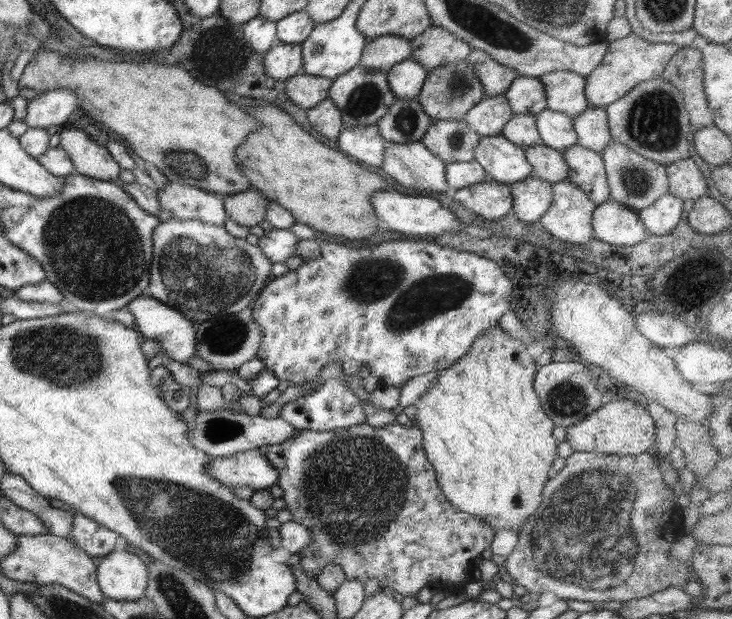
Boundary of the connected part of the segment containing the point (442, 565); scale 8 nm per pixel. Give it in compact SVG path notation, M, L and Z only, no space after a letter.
M365 421L356 425L348 424L348 427L339 427L330 431L317 432L309 429L297 430L283 442L259 446L258 451L269 461L269 464L277 471L276 485L281 489L281 497L284 509L291 513L292 521L304 526L310 532L310 541L296 554L300 569L312 579L327 566L336 564L341 567L347 580L356 580L365 584L367 580L377 580L378 589L387 588L394 590L398 598L404 596L417 597L417 592L423 586L429 586L435 593L442 593L453 586L464 586L470 578L473 570L475 557L479 557L485 548L489 548L494 537L494 530L489 524L478 519L472 514L467 514L456 509L445 495L439 490L436 482L436 474L431 463L425 458L421 446L421 431L415 424L405 427L396 422L381 427L371 427Z

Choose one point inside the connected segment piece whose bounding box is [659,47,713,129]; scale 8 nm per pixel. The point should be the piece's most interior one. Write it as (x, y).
(684, 71)

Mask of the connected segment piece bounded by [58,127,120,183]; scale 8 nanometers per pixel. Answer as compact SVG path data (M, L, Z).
M73 127L60 128L58 136L58 147L67 153L77 174L103 182L117 182L119 165L91 136Z

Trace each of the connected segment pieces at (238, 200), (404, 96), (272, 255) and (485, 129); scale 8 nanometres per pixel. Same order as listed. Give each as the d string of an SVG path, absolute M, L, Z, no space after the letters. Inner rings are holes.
M249 188L244 192L227 195L222 199L225 215L229 221L243 227L260 225L266 217L265 199L257 188Z
M409 58L394 64L386 72L386 81L396 100L411 100L420 93L426 76L427 71Z
M272 229L258 238L257 247L269 260L269 263L284 263L295 256L295 244L298 239L288 229Z
M504 95L487 96L470 108L463 118L465 124L480 137L499 135L512 117Z

